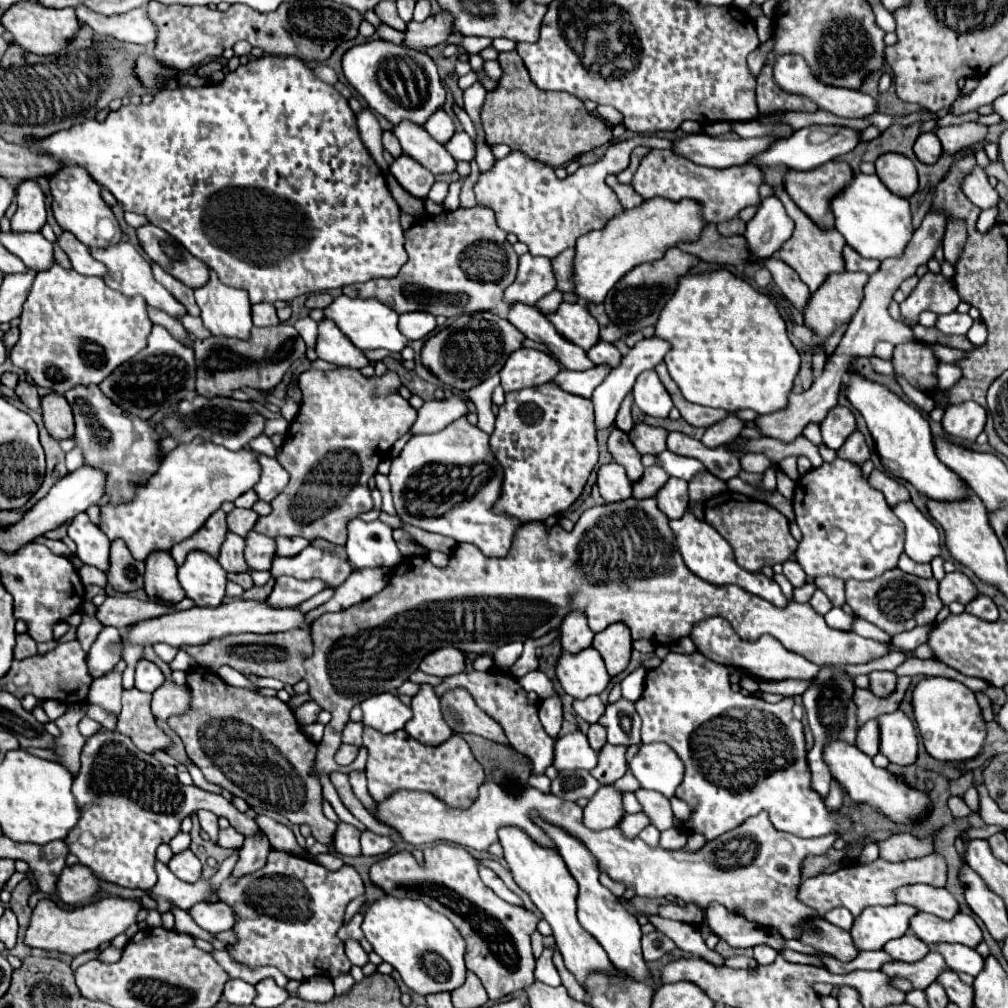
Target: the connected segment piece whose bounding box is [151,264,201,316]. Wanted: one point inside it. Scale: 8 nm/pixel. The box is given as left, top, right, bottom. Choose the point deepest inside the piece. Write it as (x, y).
(185, 295)

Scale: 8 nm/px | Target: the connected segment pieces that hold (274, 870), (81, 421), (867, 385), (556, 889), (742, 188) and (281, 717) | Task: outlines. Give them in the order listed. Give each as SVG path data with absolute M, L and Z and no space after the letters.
M271 850L265 868L237 878L237 882L231 882L231 878L227 878L217 890L217 898L229 904L235 912L233 932L237 936L237 942L231 944L229 956L251 970L261 966L275 966L287 978L301 982L317 974L335 978L339 972L349 972L351 962L343 952L343 940L337 938L337 930L343 926L345 906L363 892L363 880L353 866L345 864L341 870L329 872L321 864L309 862L307 858Z
M95 384L73 386L65 392L65 398L75 414L75 442L83 448L85 464L103 466L107 470L107 500L129 500L133 496L131 482L145 482L159 466L159 436L155 434L155 426L117 410Z
M851 374L847 386L847 398L863 414L867 428L875 440L875 448L879 452L881 464L889 474L905 478L919 490L919 494L937 502L955 502L955 500L959 502L969 496L967 482L963 482L951 468L947 468L939 460L929 422L921 416L921 412L915 406L901 400L885 386L865 380L857 374Z
M501 828L499 830L499 840L505 850L505 860L509 864L509 870L515 878L515 882L531 896L533 904L539 908L543 918L549 922L557 948L563 954L567 970L577 978L581 986L585 986L587 978L591 974L603 974L609 980L619 978L613 962L607 958L607 952L579 926L577 920L577 886L575 880L571 878L567 866L563 866L563 858L559 858L557 852L549 848L541 848L537 842L533 842L523 830L519 828Z
M651 150L641 160L631 184L645 200L655 196L669 200L697 200L703 204L703 218L711 224L719 224L735 218L741 208L759 206L759 186L763 184L763 172L757 166L747 164L731 168L707 168L693 164L691 160L681 158L671 150Z
M205 668L191 670L187 684L193 696L191 708L183 716L171 716L167 724L179 734L187 756L201 768L205 780L243 798L251 808L277 812L299 826L309 824L315 840L329 846L335 822L323 814L319 778L311 778L315 744L299 732L287 704L277 696L263 698L247 688L225 686Z

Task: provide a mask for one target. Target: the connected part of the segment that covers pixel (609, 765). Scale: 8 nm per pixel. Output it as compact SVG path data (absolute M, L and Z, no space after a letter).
M605 744L603 750L599 752L599 764L591 770L591 774L603 784L611 784L619 780L627 772L625 754L627 754L627 746Z

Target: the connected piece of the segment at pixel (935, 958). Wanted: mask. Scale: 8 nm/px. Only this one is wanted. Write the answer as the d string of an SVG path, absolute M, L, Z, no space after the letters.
M929 952L925 958L919 962L903 962L903 960L891 960L881 966L881 972L885 972L891 978L905 978L913 984L917 990L925 990L935 978L939 976L939 970L945 970L943 958L939 954Z

